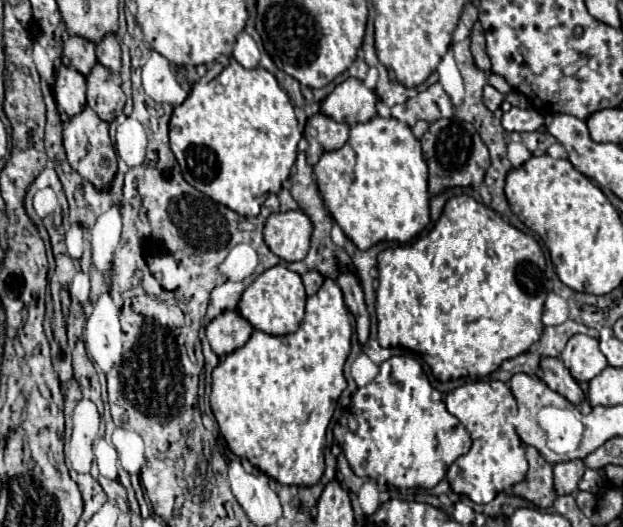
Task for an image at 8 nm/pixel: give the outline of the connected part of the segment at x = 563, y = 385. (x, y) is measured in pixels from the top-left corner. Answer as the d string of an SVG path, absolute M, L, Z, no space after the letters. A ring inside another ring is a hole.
M542 358L538 378L544 380L554 392L562 394L572 404L578 404L578 400L586 398L582 388L578 390L578 382L572 378L570 370L562 364L560 358Z

